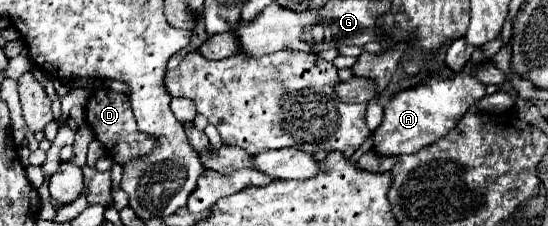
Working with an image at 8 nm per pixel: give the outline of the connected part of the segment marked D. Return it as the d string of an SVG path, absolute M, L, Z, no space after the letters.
M106 90L106 92L94 92L86 104L86 120L88 126L94 130L96 140L102 140L102 146L106 148L106 152L112 156L114 162L118 162L120 166L126 166L130 160L138 160L146 154L152 152L154 148L154 138L150 134L138 132L128 96L124 92L114 92L114 90Z

